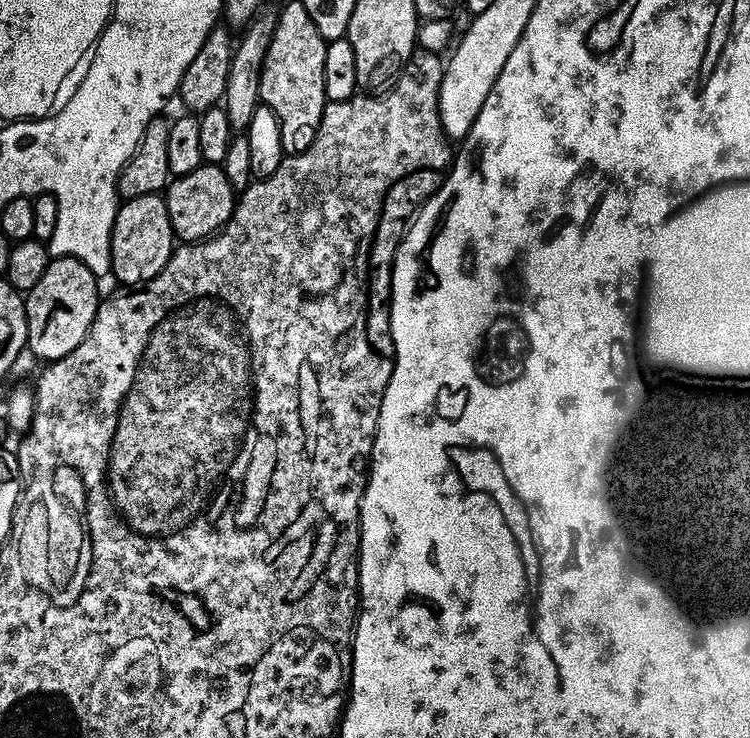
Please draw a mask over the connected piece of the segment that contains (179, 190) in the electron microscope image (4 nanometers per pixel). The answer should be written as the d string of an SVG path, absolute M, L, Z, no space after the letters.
M199 164L190 174L175 177L163 193L166 210L170 214L172 235L180 242L199 242L219 233L232 219L237 193L230 186L219 164Z

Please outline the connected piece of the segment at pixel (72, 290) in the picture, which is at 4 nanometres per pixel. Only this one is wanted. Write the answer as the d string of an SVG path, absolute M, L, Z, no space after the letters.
M57 256L49 259L46 274L24 296L27 351L33 352L43 362L66 358L83 342L96 317L96 307L101 302L102 292L96 289L98 278L85 266L84 261L72 256Z

